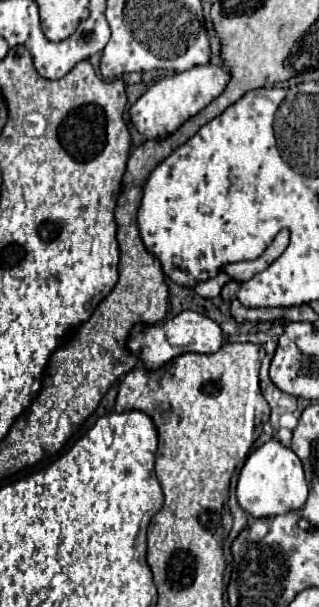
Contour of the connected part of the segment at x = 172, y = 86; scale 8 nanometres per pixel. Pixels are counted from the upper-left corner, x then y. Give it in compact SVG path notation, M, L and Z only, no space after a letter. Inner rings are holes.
M212 64L194 66L182 74L162 78L152 88L148 88L130 108L130 120L136 126L136 130L142 134L142 138L146 140L166 138L182 126L184 118L196 116L204 106L208 106L208 102L218 98L224 92L228 80L230 80L230 70L226 66L212 66ZM164 96L166 96L166 106L162 106Z

